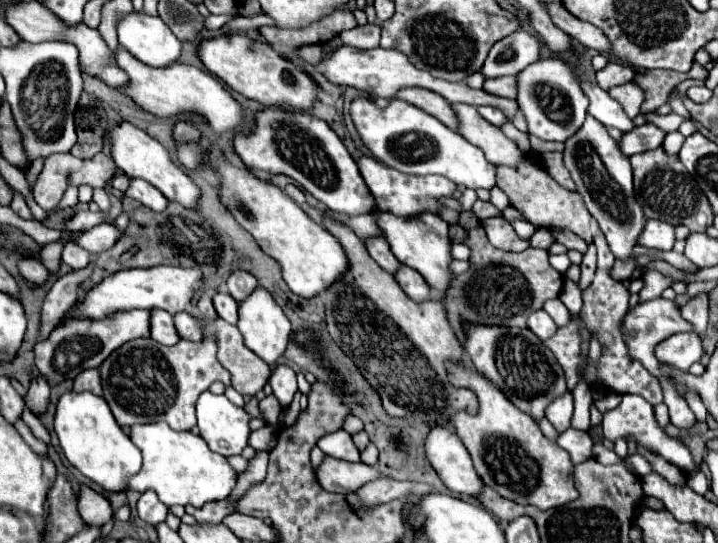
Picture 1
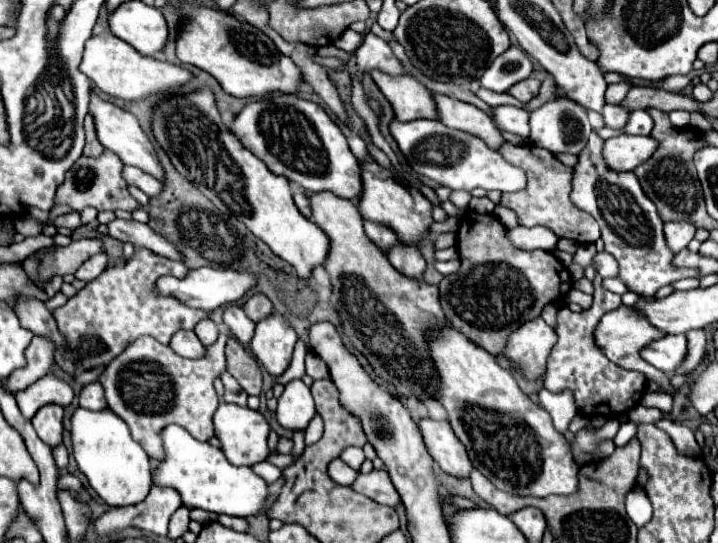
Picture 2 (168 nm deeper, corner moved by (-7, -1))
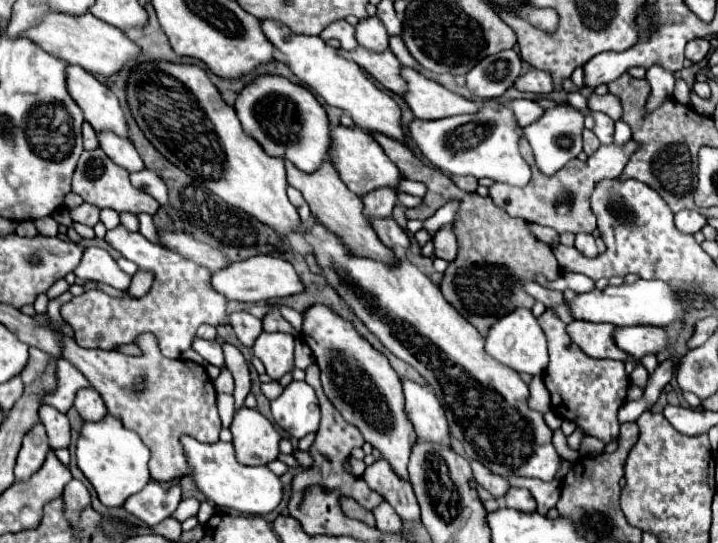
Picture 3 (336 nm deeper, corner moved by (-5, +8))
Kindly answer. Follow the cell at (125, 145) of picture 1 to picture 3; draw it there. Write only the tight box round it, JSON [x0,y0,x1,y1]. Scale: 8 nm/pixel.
[67,65,131,139]

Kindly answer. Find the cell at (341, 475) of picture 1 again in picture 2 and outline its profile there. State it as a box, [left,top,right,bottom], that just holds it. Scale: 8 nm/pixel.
[353,470,399,506]

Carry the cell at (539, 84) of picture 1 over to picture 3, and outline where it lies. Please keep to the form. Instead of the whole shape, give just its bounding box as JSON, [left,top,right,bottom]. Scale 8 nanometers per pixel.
[523,103,585,175]

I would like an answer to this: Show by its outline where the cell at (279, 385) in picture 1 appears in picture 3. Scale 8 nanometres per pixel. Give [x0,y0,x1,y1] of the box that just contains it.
[271,381,319,439]

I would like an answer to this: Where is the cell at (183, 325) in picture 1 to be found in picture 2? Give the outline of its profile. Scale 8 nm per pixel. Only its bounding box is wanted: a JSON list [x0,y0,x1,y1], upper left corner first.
[195,318,219,346]

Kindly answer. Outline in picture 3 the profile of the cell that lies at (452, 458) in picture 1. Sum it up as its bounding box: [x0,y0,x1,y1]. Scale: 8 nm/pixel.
[403,381,449,445]

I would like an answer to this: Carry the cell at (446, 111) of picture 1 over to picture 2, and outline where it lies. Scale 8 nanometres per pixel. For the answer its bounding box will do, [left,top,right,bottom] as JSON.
[371,70,437,122]

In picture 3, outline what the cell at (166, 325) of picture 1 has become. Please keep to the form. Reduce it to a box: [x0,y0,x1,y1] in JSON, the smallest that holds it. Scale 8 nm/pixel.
[191,337,223,367]

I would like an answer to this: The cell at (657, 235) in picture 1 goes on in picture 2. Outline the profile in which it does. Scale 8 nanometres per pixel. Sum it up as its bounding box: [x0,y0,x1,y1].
[665,222,695,252]

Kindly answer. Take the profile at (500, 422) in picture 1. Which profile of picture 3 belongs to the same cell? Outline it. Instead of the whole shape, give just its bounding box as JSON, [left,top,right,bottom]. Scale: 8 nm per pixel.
[305,223,561,481]

